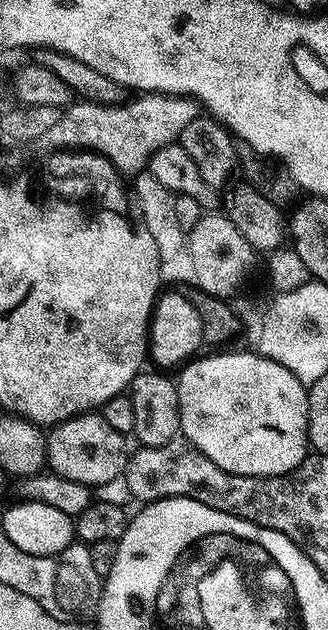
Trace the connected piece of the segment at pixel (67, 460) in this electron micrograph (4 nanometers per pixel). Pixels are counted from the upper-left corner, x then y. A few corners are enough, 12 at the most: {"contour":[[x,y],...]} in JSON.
{"contour":[[101,414],[53,425],[46,462],[55,476],[110,484],[128,463],[127,437]]}

